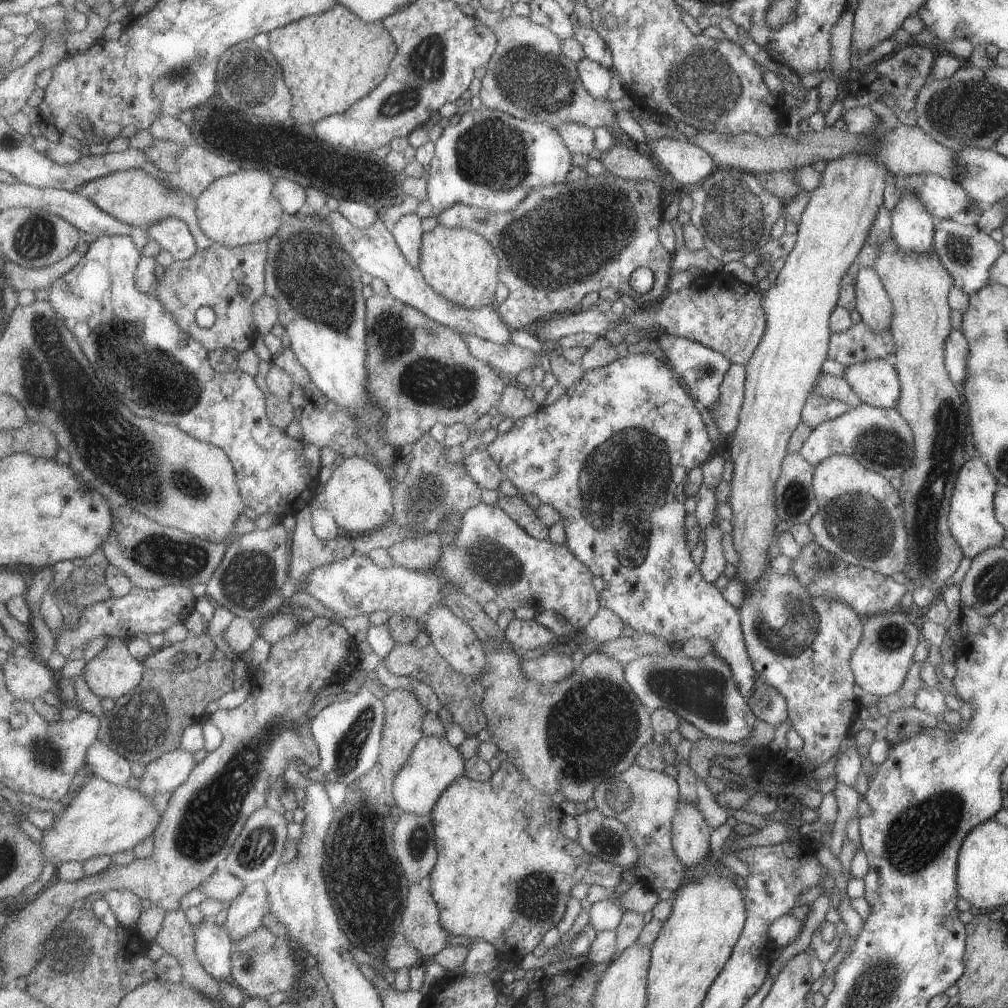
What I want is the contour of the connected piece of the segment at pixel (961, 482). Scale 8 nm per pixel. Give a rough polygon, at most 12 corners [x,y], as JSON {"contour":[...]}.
{"contour":[[980,456],[959,468],[948,526],[965,558],[997,547],[995,478]]}

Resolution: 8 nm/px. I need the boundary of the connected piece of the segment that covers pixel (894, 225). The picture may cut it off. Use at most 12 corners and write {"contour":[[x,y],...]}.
{"contour":[[915,194],[896,198],[890,235],[905,254],[931,254],[932,216]]}

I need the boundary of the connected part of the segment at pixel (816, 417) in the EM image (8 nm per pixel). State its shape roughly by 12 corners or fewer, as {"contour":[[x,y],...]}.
{"contour":[[812,392],[801,421],[813,429],[849,406]]}

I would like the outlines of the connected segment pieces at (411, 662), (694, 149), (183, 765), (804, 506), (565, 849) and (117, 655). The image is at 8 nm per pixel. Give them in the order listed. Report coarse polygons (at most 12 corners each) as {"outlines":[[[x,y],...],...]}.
{"outlines":[[[398,644],[397,676],[431,685],[466,737],[488,728],[485,686],[431,644]],[[686,140],[647,141],[661,170],[687,188],[717,168]],[[180,748],[145,766],[139,792],[173,792],[197,766]],[[787,453],[774,488],[775,512],[789,525],[819,510],[813,467]],[[509,760],[431,812],[443,928],[519,964],[622,869]],[[112,638],[81,675],[115,701],[141,684],[146,666]]]}

